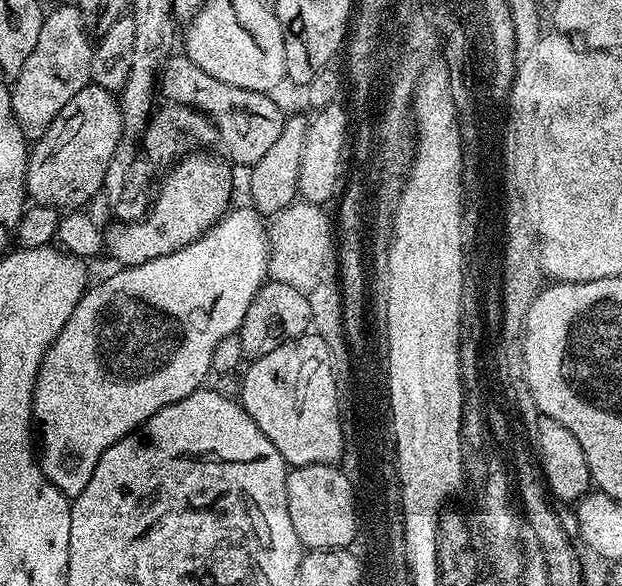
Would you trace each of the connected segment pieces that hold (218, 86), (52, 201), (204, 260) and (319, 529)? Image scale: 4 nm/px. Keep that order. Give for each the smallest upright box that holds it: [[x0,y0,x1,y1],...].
[[158,54,286,168],[26,82,123,210],[32,206,246,498],[286,464,358,549]]

